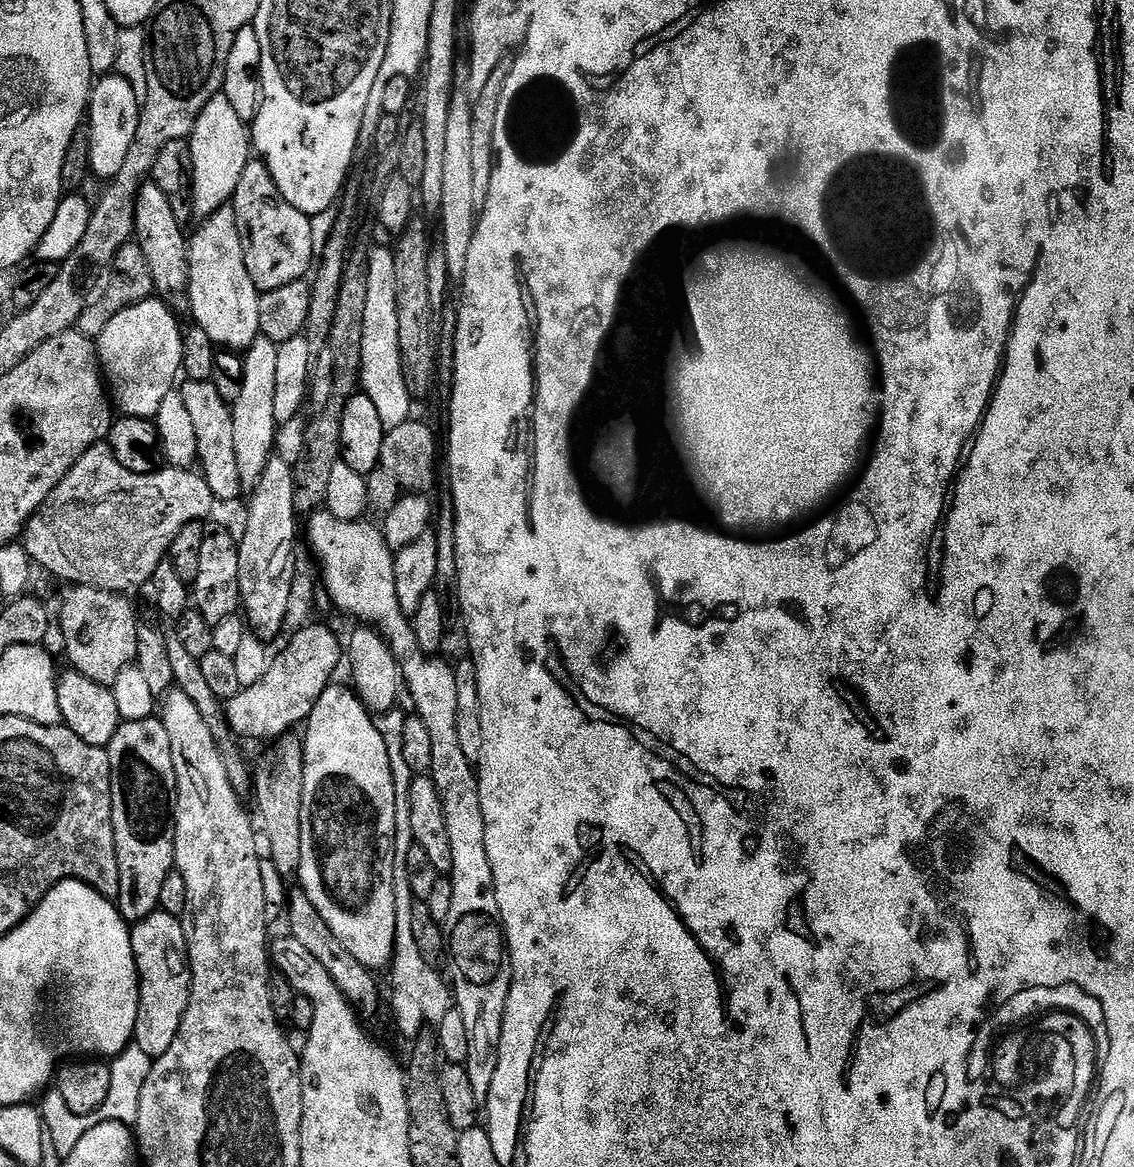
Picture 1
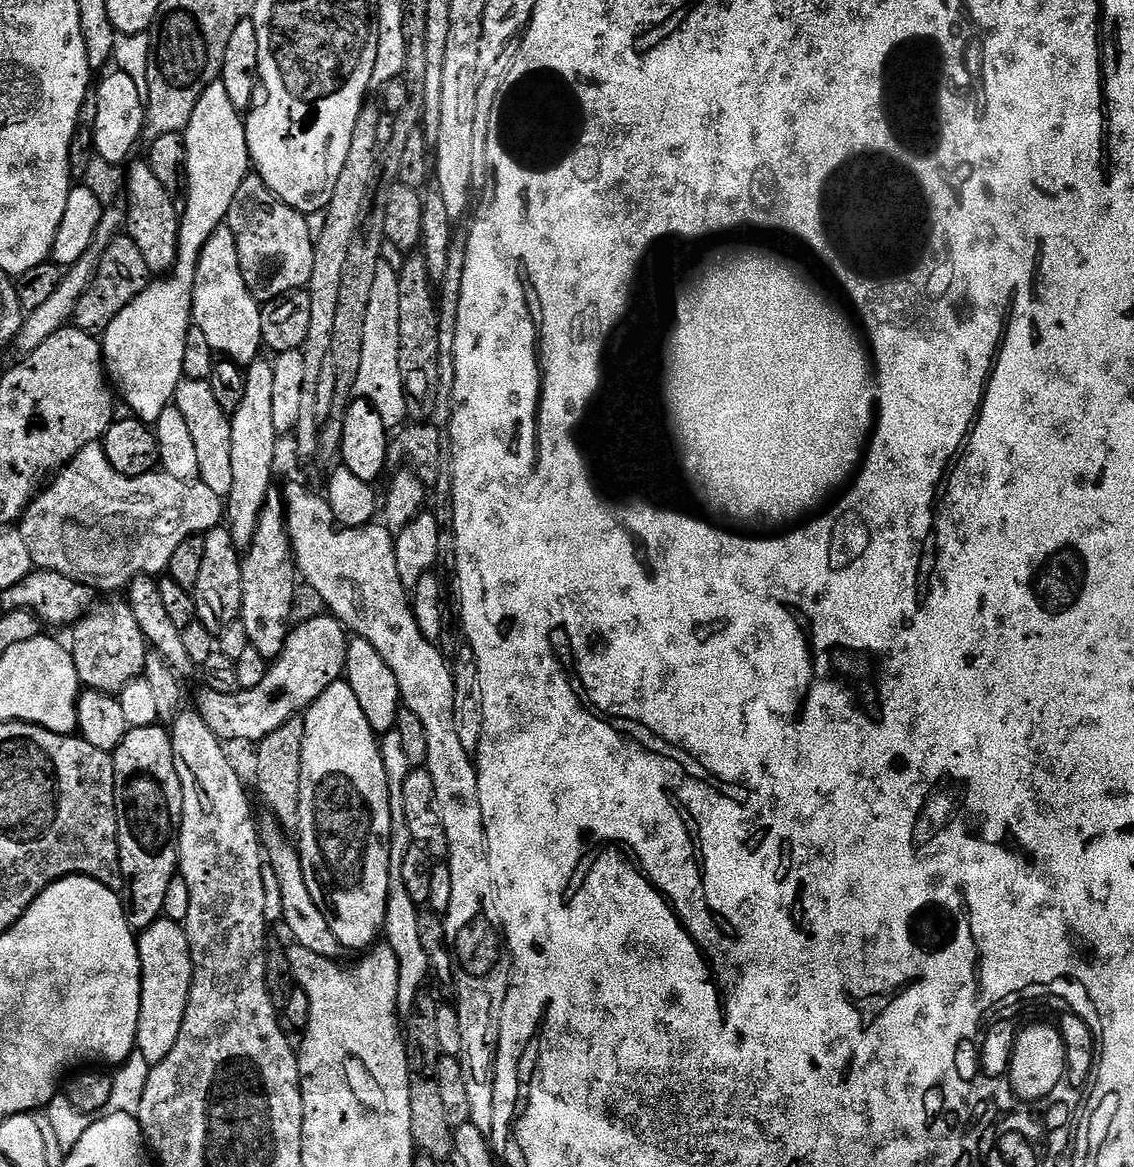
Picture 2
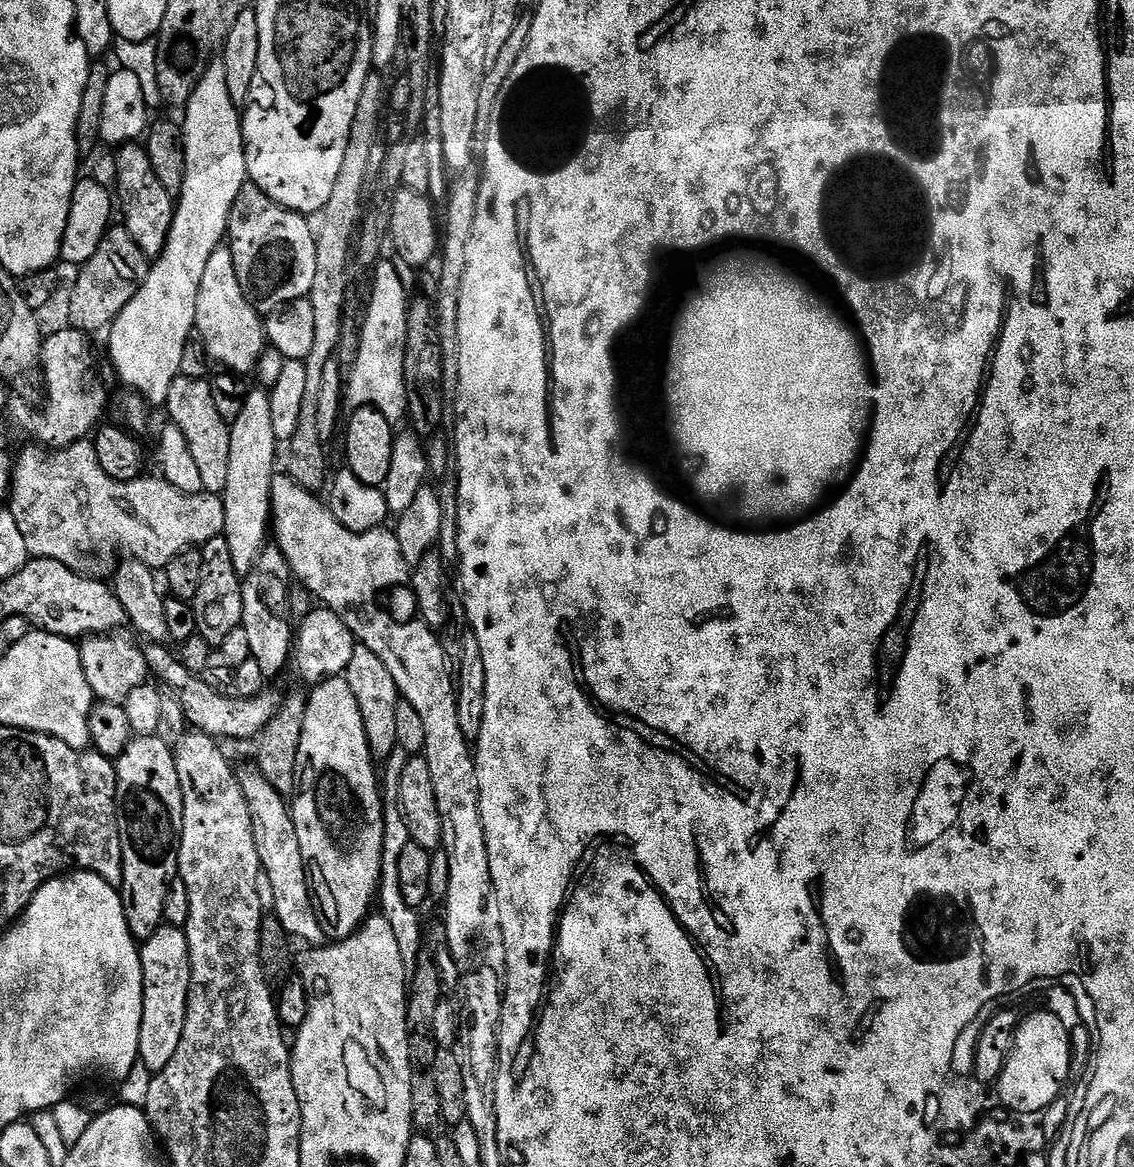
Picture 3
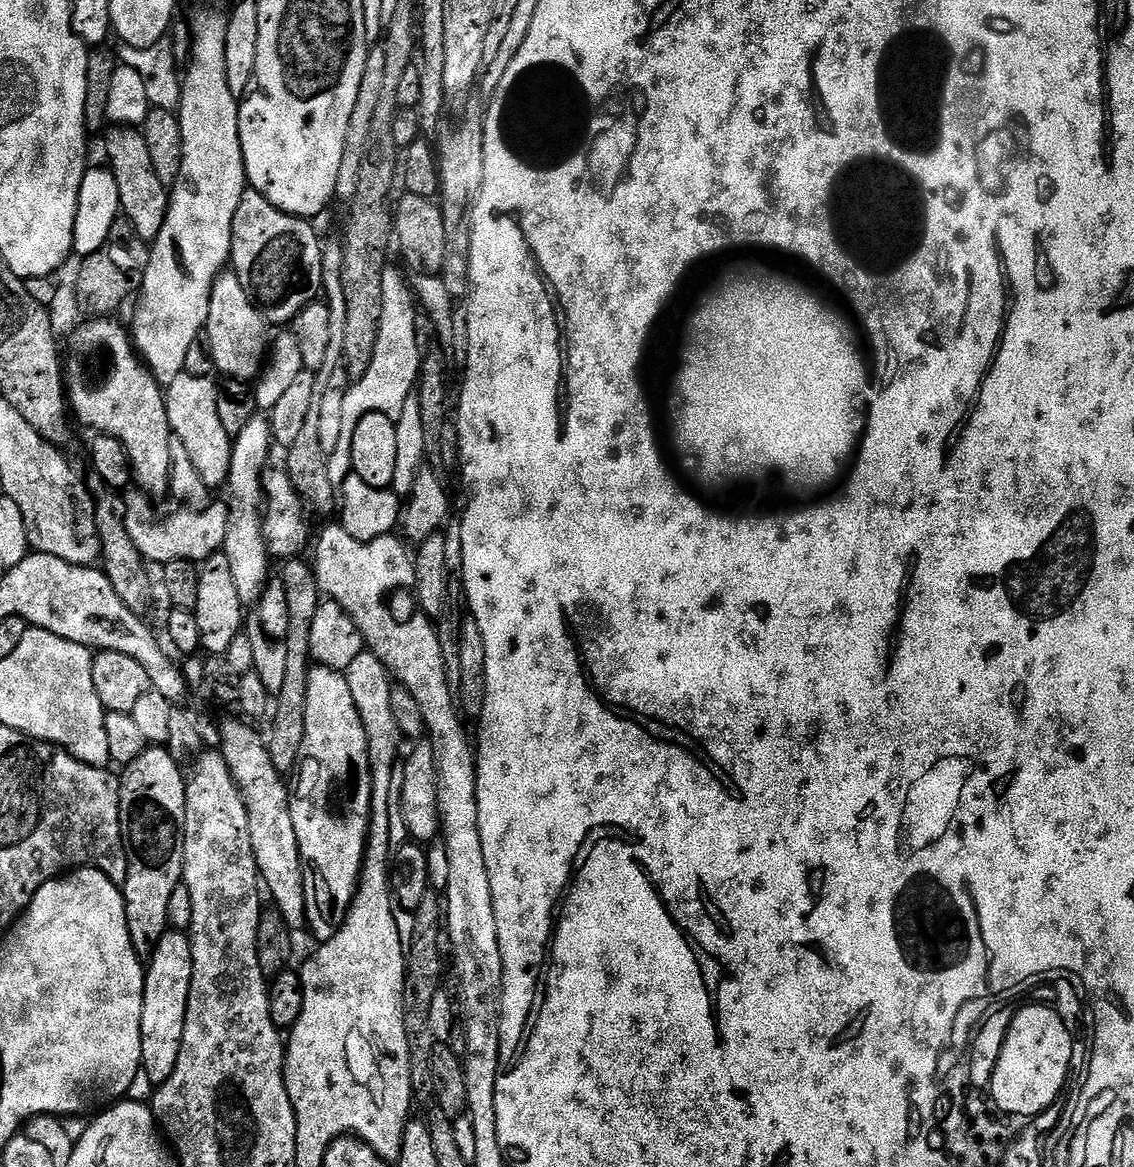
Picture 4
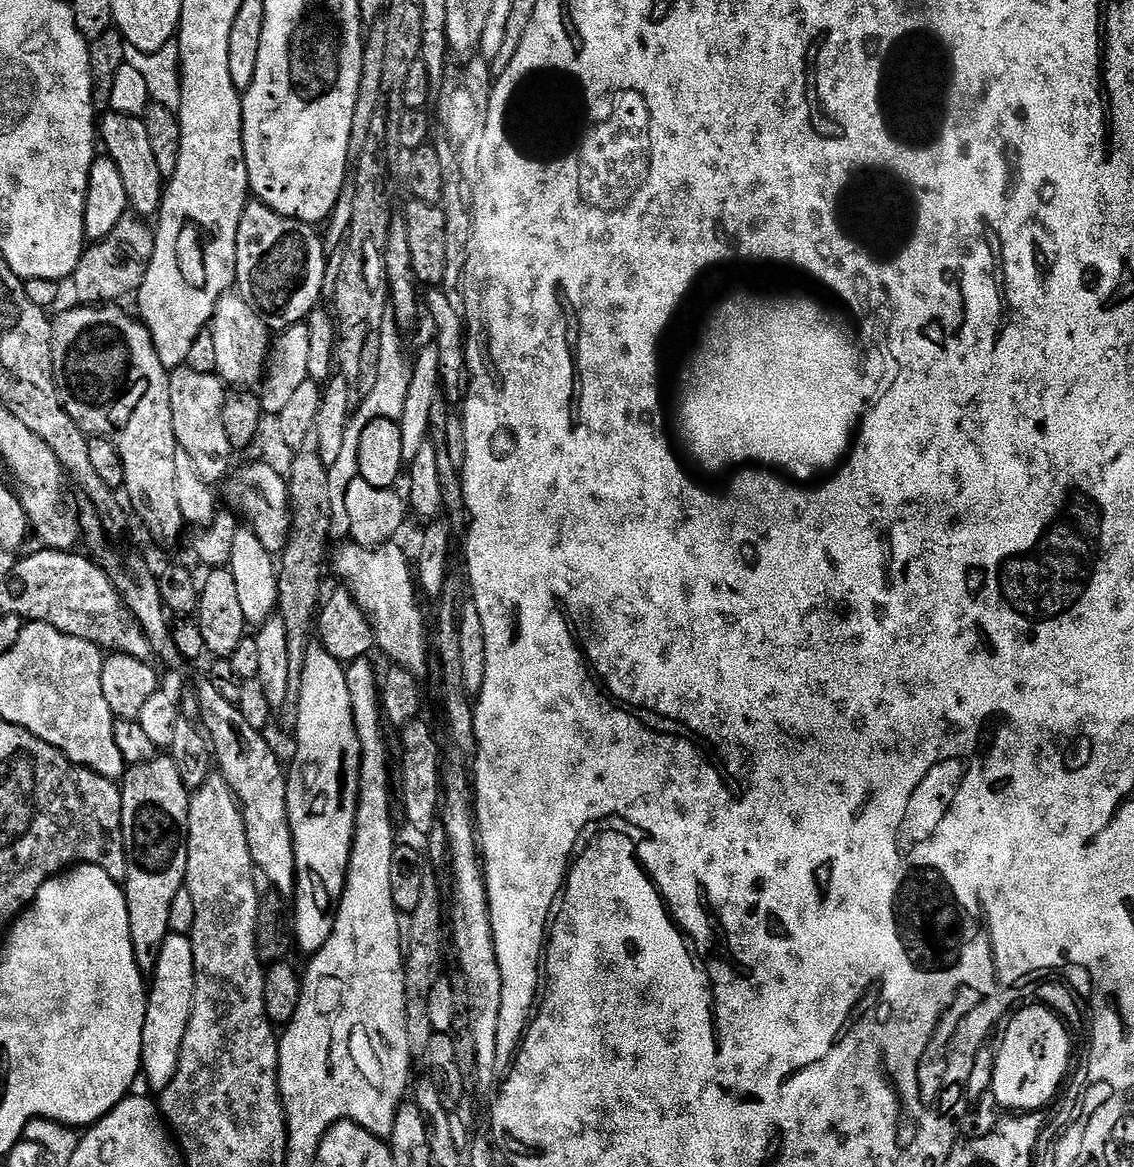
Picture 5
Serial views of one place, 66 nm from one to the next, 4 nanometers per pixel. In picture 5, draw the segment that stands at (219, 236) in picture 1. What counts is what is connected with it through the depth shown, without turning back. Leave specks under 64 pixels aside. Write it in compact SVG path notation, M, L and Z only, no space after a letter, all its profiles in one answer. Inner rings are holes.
M239 294L223 296L212 316L210 331L218 362L216 372L225 385L256 386L266 371L270 351L270 329ZM256 384L256 385L252 385Z

